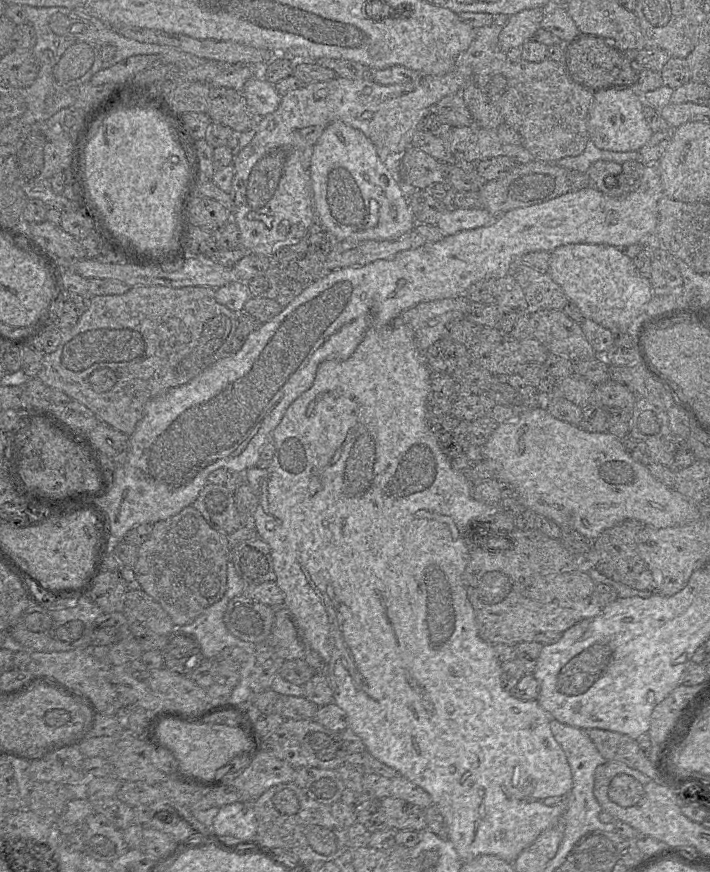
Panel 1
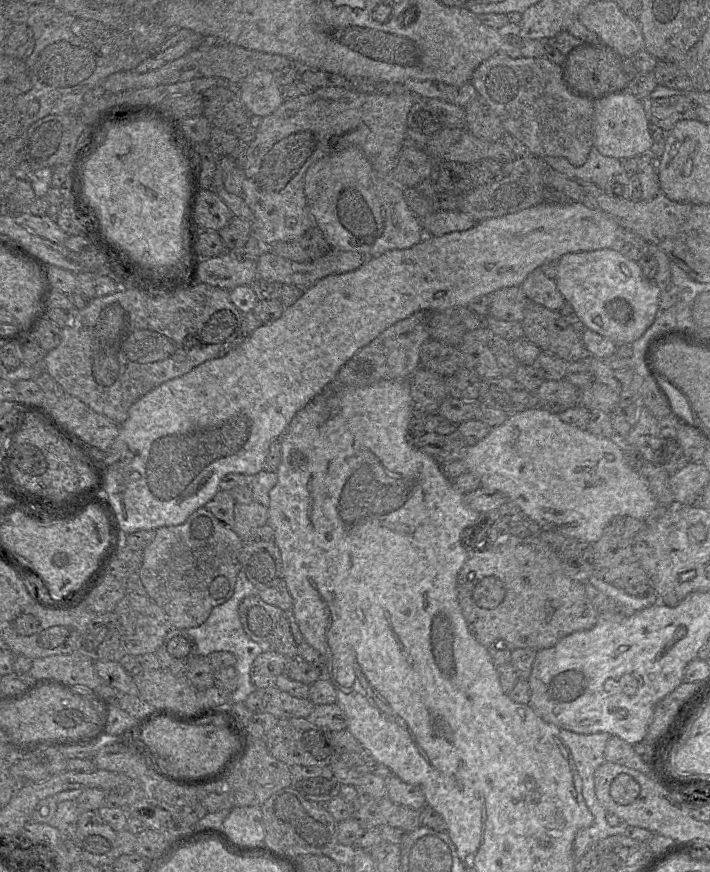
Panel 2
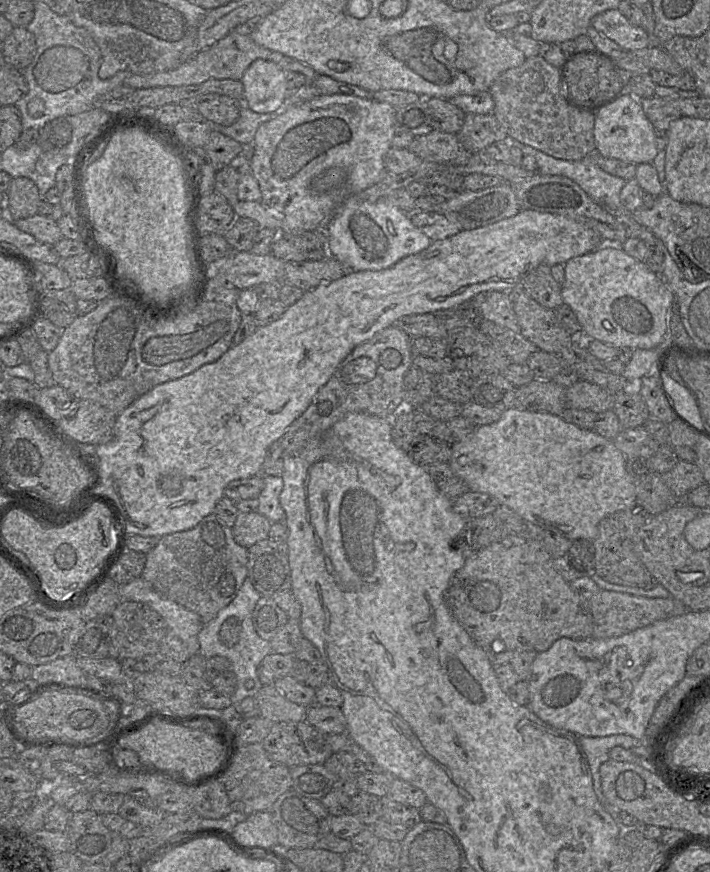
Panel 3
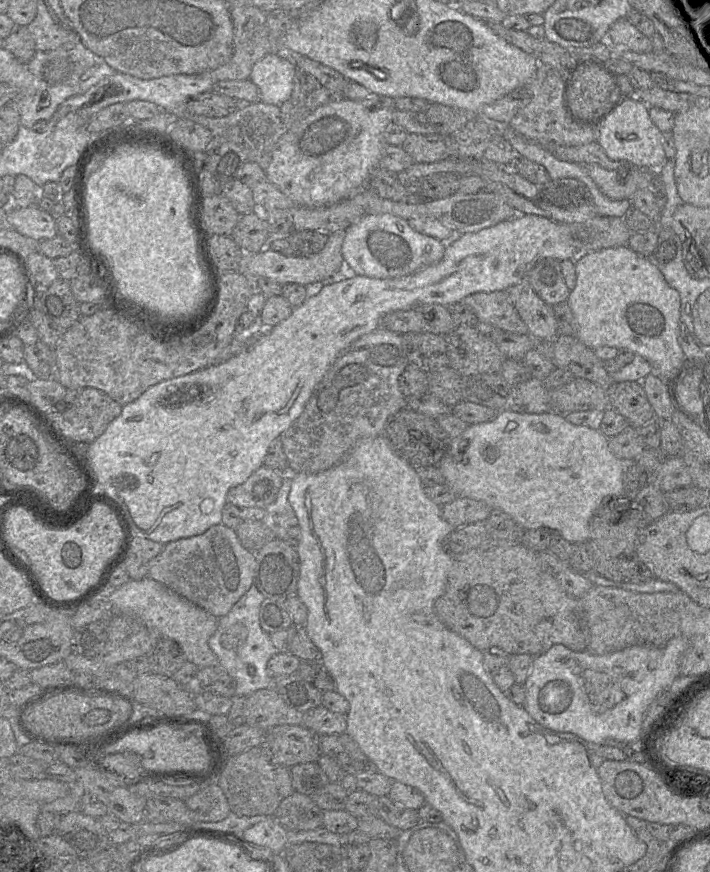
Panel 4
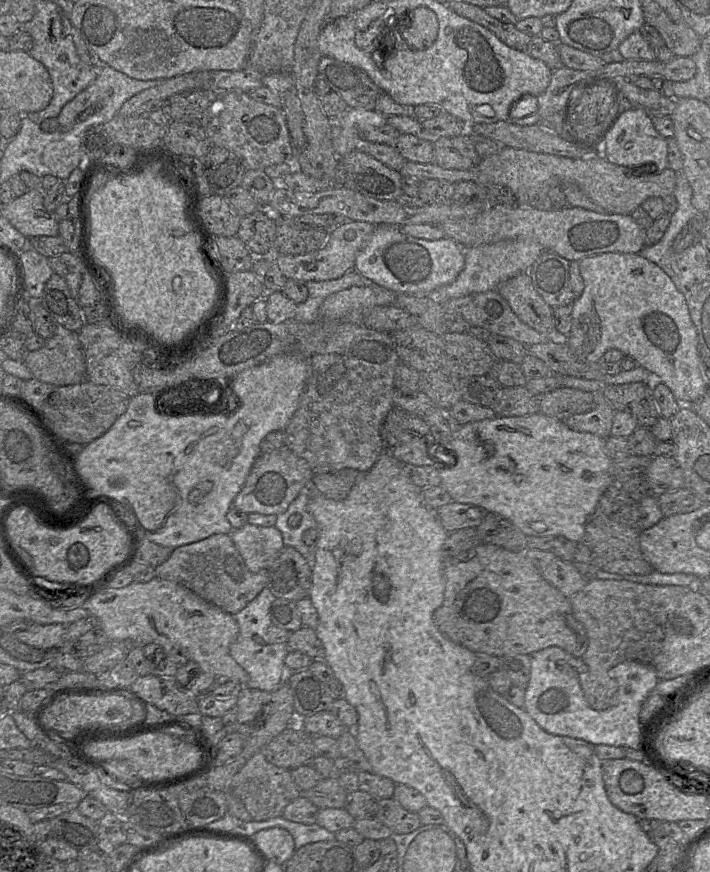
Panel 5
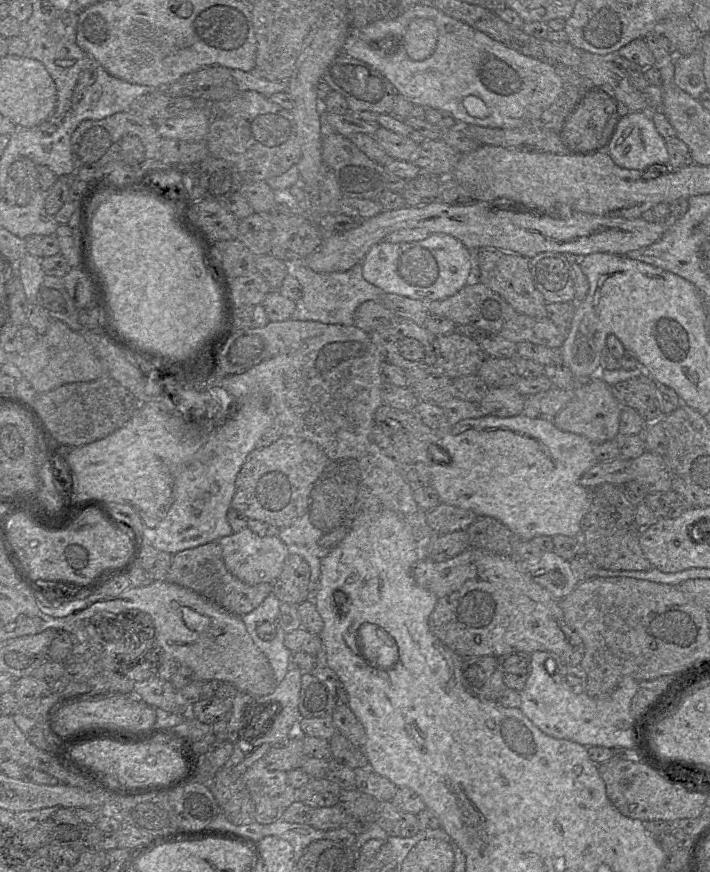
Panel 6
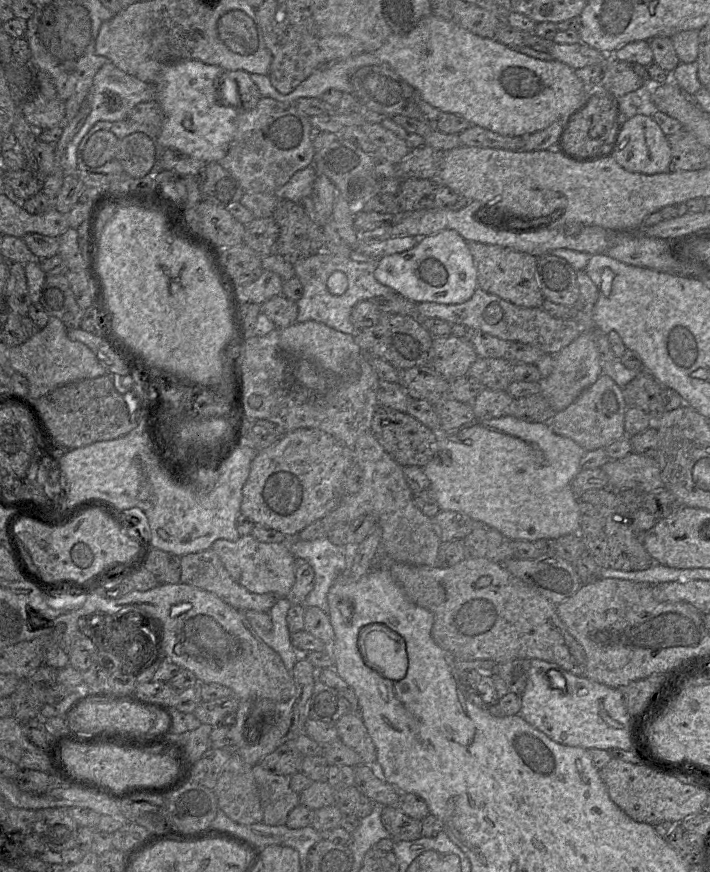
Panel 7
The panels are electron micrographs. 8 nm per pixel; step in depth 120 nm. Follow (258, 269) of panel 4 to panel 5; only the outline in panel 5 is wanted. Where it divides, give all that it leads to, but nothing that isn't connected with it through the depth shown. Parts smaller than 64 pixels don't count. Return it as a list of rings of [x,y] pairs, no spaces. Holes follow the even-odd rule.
[[[347,220],[334,227],[328,234],[323,246],[313,252],[302,255],[273,254],[273,260],[278,265],[287,280],[303,283],[308,281],[325,281],[342,277],[349,269],[354,268],[359,251],[370,239],[375,225],[363,221]]]

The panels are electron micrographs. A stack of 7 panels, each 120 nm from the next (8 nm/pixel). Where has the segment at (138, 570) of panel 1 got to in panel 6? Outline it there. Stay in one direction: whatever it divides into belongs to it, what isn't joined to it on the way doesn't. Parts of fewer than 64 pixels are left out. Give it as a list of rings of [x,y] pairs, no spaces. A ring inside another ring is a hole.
[[[218,541],[173,554],[166,581],[187,587],[238,616],[243,616],[257,608],[272,593],[271,583],[249,585],[231,574],[225,566]]]

